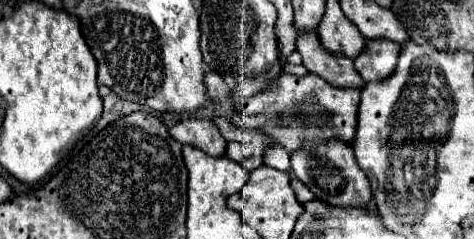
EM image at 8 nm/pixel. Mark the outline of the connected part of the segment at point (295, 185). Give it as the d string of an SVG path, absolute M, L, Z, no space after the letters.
M290 171L290 183L292 183L292 189L296 191L296 197L298 197L298 201L304 205L304 203L308 203L308 201L314 201L316 197L312 195L312 191L308 191L308 187L304 187L294 175L292 175L292 171Z

